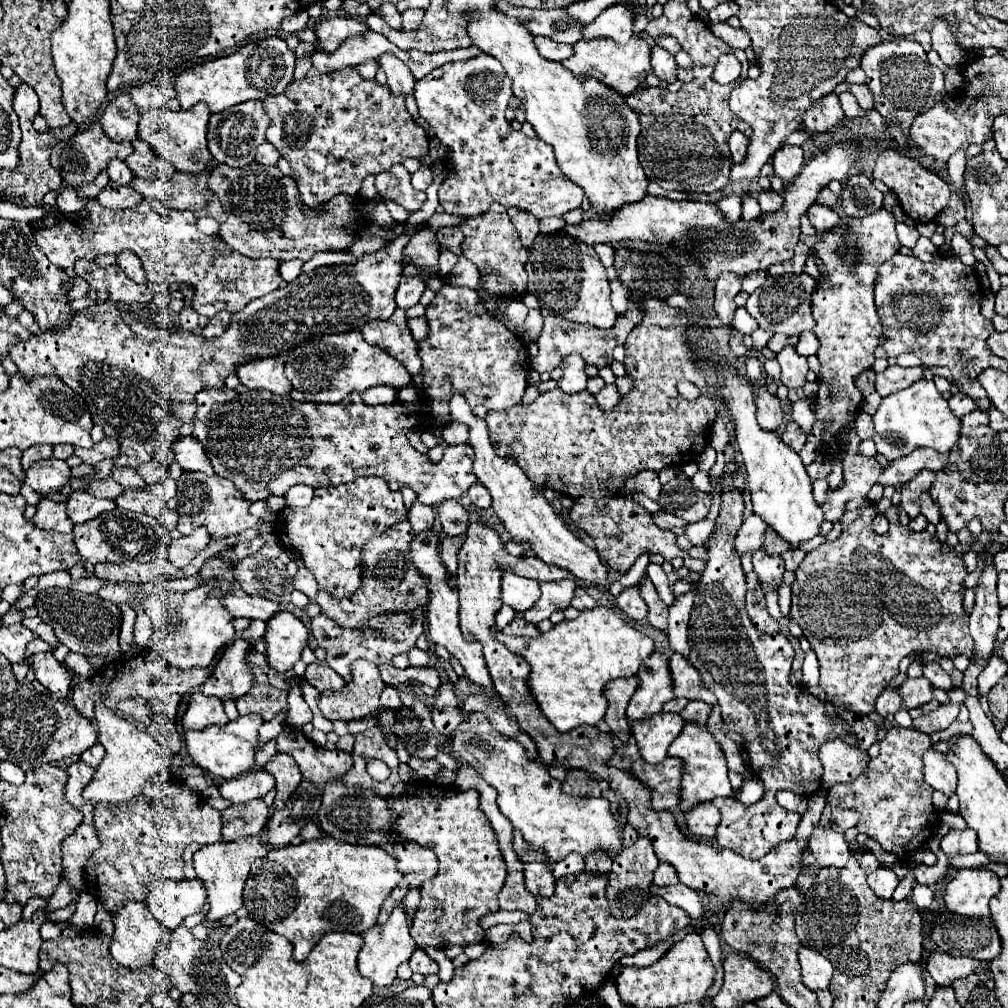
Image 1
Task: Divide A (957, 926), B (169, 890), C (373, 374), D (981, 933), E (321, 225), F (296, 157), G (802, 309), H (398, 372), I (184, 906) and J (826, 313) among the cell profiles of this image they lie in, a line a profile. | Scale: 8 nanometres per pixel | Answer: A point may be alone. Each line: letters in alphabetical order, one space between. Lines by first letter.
A D
B I
C H
E
F
G
J

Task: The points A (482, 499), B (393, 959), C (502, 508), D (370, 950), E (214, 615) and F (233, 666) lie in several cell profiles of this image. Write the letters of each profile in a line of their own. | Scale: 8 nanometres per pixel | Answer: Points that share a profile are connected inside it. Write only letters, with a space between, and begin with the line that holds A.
A
B D
C
E
F

